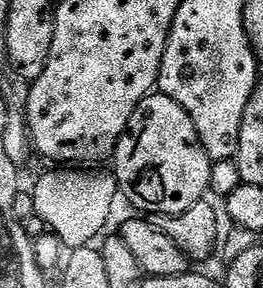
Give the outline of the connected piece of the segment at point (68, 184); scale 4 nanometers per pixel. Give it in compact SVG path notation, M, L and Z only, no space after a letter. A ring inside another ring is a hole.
M55 168L44 173L31 189L34 213L42 218L47 229L54 232L57 238L68 250L89 247L94 238L103 230L107 229L108 215L111 203L118 191L118 180L111 171L104 168Z

